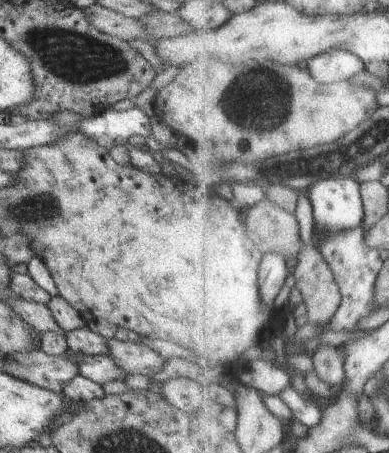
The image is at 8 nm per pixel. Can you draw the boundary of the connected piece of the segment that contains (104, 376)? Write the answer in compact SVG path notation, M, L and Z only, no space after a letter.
M106 354L78 357L76 365L78 365L78 374L98 385L112 383L112 381L123 381L126 377L124 371L118 369L118 366L114 365L114 361Z

